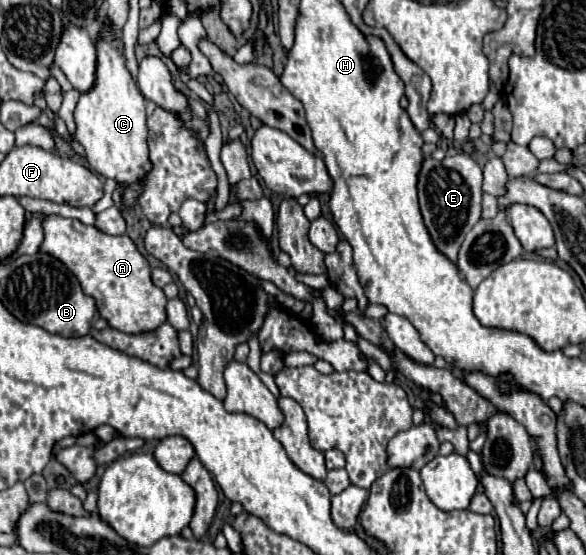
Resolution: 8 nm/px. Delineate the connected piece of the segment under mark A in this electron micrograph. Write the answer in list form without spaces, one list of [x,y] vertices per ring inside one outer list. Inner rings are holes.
[[[55,214],[45,216],[41,224],[45,240],[41,242],[39,250],[61,260],[77,276],[83,292],[95,298],[99,314],[109,322],[111,328],[137,334],[143,330],[153,330],[167,320],[167,298],[163,290],[151,282],[149,262],[127,234],[109,236],[95,226]]]

